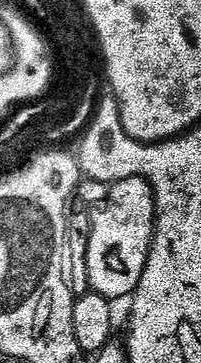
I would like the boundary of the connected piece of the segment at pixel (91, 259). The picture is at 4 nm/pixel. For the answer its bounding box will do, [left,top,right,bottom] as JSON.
[84,177,154,299]

